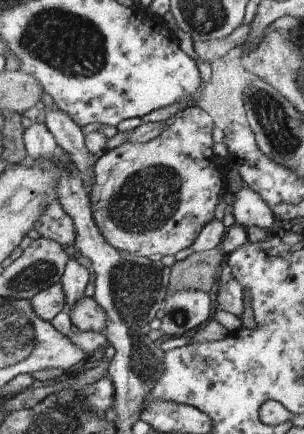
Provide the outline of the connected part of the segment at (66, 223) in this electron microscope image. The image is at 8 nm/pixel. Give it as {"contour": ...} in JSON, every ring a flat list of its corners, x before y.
{"contour":[[59,198,53,200,36,228,41,236,58,240,62,245,76,247,78,244,76,220,65,210]]}

